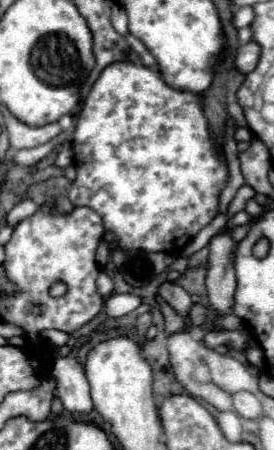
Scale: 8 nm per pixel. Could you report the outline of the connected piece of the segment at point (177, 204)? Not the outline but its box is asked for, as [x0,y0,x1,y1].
[68,62,228,252]

